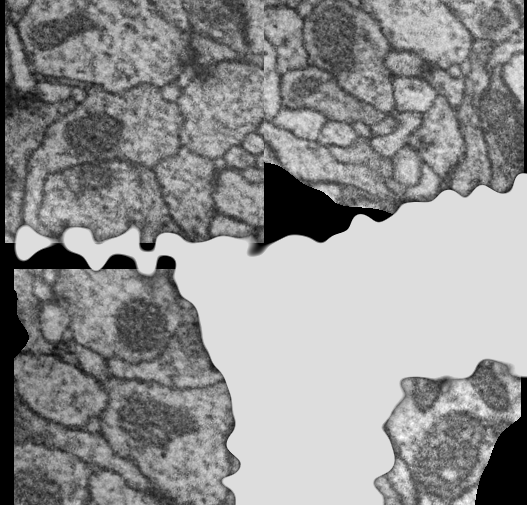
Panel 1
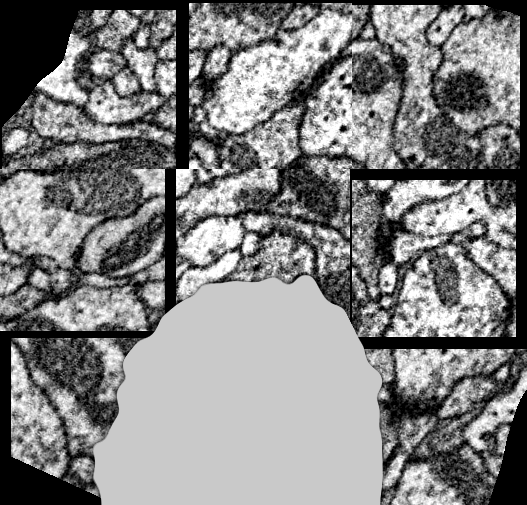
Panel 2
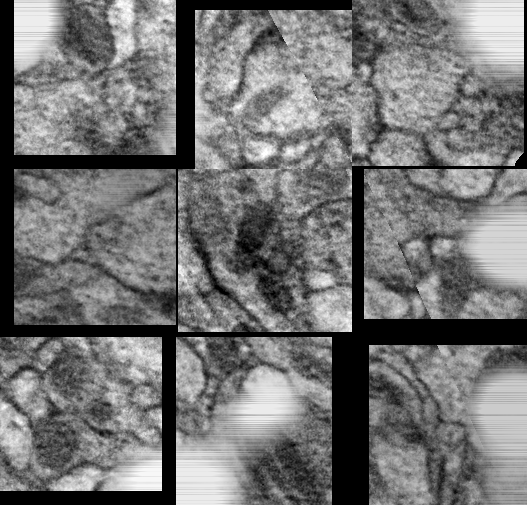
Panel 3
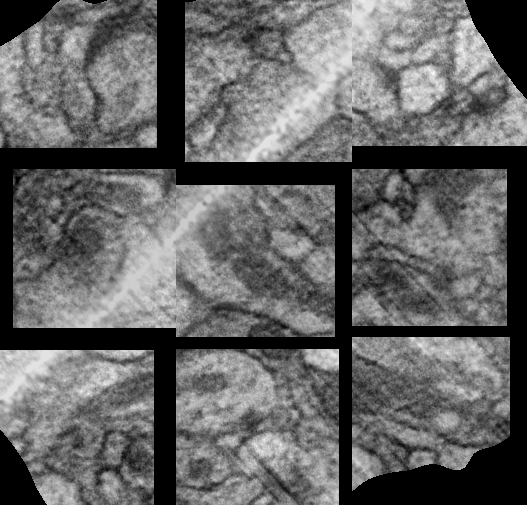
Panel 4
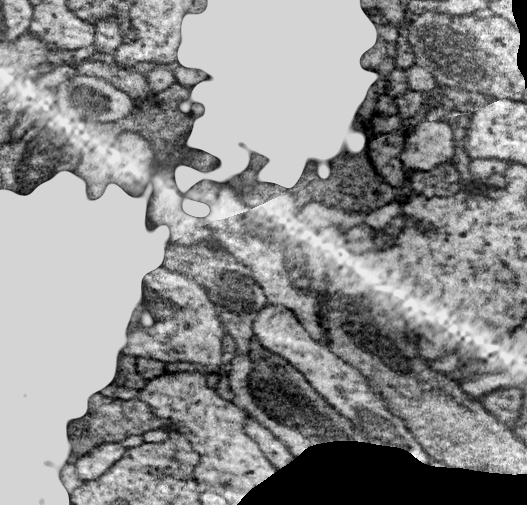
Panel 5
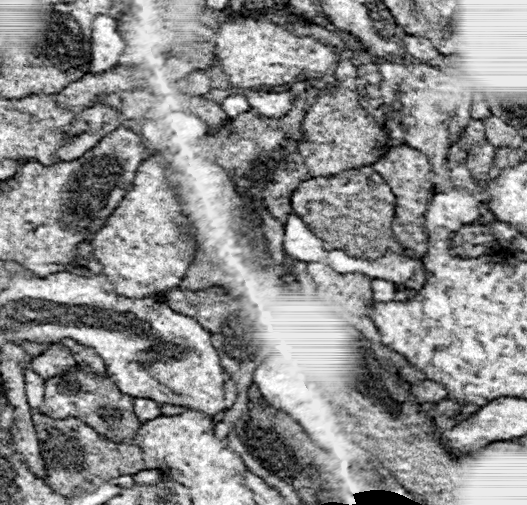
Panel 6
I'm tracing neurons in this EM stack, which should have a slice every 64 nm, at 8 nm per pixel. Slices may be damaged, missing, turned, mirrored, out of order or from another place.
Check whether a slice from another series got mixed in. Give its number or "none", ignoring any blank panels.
none

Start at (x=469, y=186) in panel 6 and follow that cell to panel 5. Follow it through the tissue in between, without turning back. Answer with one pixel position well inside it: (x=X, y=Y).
(x=382, y=125)

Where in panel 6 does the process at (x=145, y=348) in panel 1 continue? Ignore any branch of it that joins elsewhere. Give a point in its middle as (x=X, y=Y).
(x=34, y=128)

